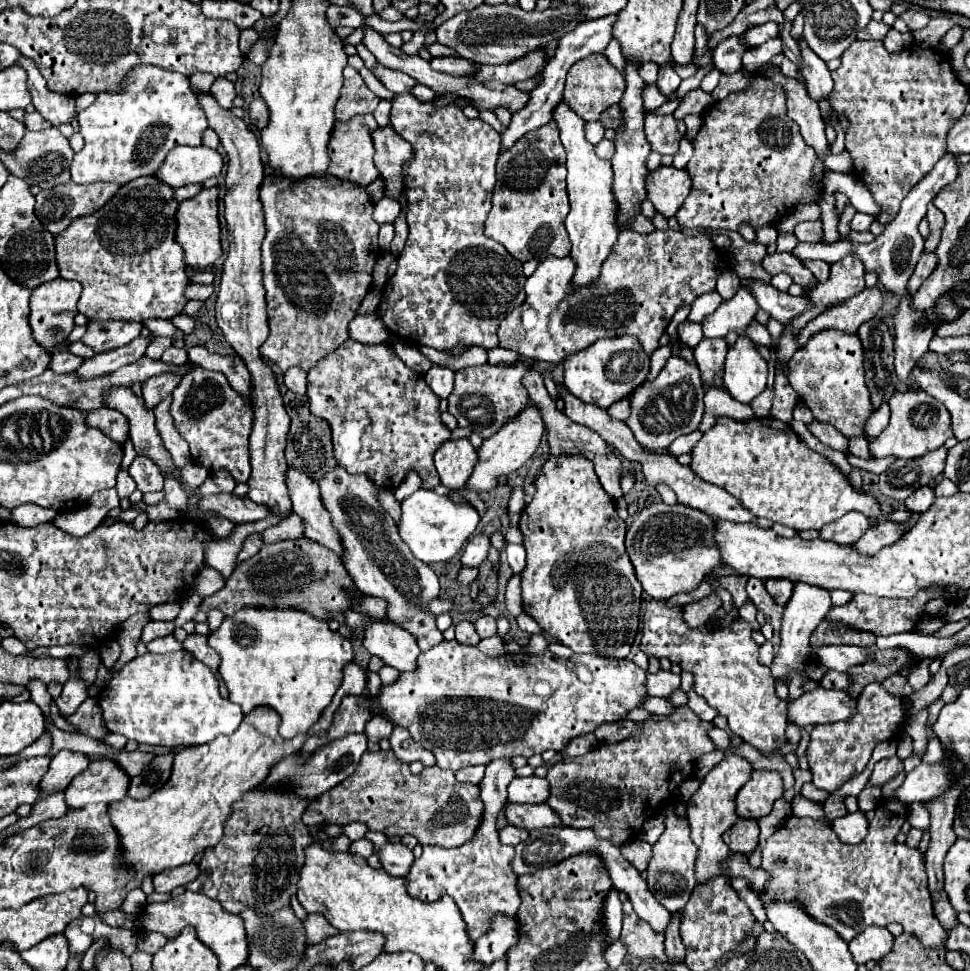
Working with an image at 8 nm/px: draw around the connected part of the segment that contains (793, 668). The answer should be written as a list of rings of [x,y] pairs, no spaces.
[[[797,582],[791,600],[785,606],[785,614],[783,614],[783,626],[781,626],[781,646],[777,656],[771,662],[771,674],[775,680],[789,684],[789,672],[803,672],[807,662],[811,660],[811,652],[809,652],[809,638],[813,634],[813,630],[819,626],[819,622],[825,618],[825,614],[831,608],[831,596],[827,590],[821,588],[813,588],[813,586],[805,586],[805,582]]]

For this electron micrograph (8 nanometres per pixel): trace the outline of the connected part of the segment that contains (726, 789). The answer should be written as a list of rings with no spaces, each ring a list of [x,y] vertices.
[[[725,756],[721,764],[717,764],[701,782],[701,788],[691,796],[687,804],[687,820],[691,824],[691,840],[697,846],[695,860],[695,880],[697,884],[707,884],[715,876],[725,876],[729,880],[729,872],[721,868],[723,862],[729,860],[729,846],[723,842],[723,832],[729,830],[737,822],[735,814],[735,796],[737,790],[749,780],[751,764],[741,756]]]

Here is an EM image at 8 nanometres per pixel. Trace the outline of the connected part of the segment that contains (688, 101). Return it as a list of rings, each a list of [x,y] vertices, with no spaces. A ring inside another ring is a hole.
[[[695,88],[695,90],[687,92],[685,98],[679,100],[679,106],[677,106],[677,110],[673,112],[673,116],[675,116],[677,120],[681,120],[681,118],[685,118],[687,114],[705,114],[705,112],[713,106],[713,102],[715,102],[715,100],[711,98],[711,94],[703,92],[701,88]]]

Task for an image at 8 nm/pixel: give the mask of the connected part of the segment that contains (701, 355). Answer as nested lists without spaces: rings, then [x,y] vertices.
[[[703,338],[693,352],[705,382],[711,382],[715,376],[723,374],[723,364],[727,354],[725,338]]]

